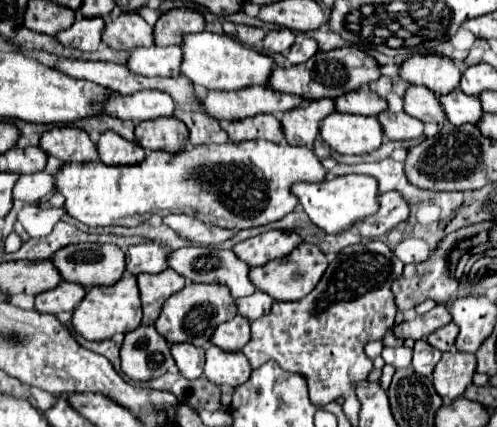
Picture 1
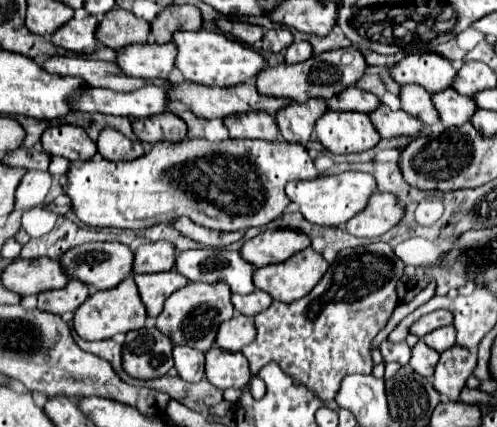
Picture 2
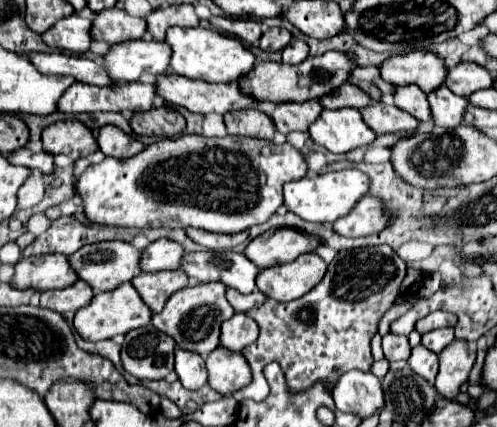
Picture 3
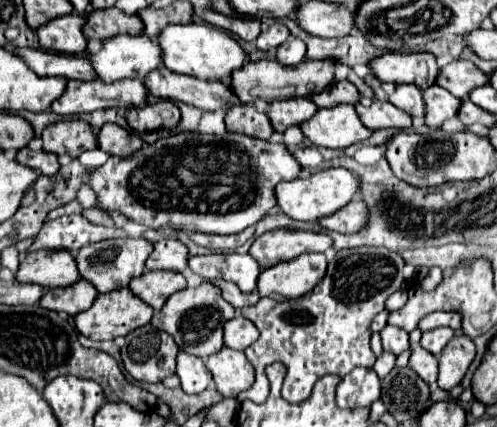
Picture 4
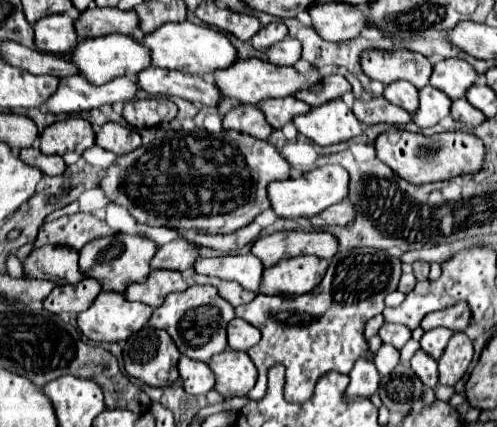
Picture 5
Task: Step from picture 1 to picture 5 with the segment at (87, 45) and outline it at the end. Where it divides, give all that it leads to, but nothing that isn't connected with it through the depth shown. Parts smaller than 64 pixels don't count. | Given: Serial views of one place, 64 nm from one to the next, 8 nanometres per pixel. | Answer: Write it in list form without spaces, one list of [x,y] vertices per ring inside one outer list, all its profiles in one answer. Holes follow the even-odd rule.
[[[56,14],[56,16],[46,16],[44,20],[38,20],[34,24],[38,50],[50,52],[50,54],[72,52],[80,44],[74,22],[76,20],[68,14]]]

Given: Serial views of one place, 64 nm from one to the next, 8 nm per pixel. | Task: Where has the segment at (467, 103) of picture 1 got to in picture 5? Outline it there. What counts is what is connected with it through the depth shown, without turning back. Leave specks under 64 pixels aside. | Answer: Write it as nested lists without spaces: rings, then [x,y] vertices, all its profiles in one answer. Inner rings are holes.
[[[428,84],[420,90],[420,108],[414,114],[414,120],[420,128],[430,128],[436,126],[444,116],[448,116],[450,108],[452,100],[444,92]]]

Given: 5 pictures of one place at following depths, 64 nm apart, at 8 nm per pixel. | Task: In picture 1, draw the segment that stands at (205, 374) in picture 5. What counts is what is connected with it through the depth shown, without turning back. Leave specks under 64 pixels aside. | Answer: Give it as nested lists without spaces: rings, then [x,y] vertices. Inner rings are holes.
[[[188,342],[182,344],[172,344],[172,356],[184,376],[198,378],[202,376],[202,366],[204,366],[204,350],[198,346],[192,346]]]

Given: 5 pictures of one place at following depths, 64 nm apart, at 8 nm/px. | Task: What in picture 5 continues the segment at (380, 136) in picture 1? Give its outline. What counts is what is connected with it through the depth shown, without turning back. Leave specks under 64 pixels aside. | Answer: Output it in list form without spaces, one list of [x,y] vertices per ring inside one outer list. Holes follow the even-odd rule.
[[[332,100],[332,104],[312,108],[312,112],[298,116],[294,120],[294,126],[298,128],[300,134],[310,138],[318,146],[346,142],[364,132],[352,108],[346,106],[342,100]]]

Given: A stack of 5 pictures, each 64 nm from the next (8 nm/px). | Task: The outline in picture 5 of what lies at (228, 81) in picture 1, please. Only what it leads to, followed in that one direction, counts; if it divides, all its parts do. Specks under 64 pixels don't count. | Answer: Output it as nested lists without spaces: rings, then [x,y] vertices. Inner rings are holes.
[[[192,22],[164,24],[156,32],[146,34],[142,38],[144,44],[152,50],[152,64],[168,70],[178,70],[184,74],[196,74],[204,78],[212,78],[216,70],[226,70],[238,62],[238,52],[232,42],[218,30],[210,26],[198,26]]]

